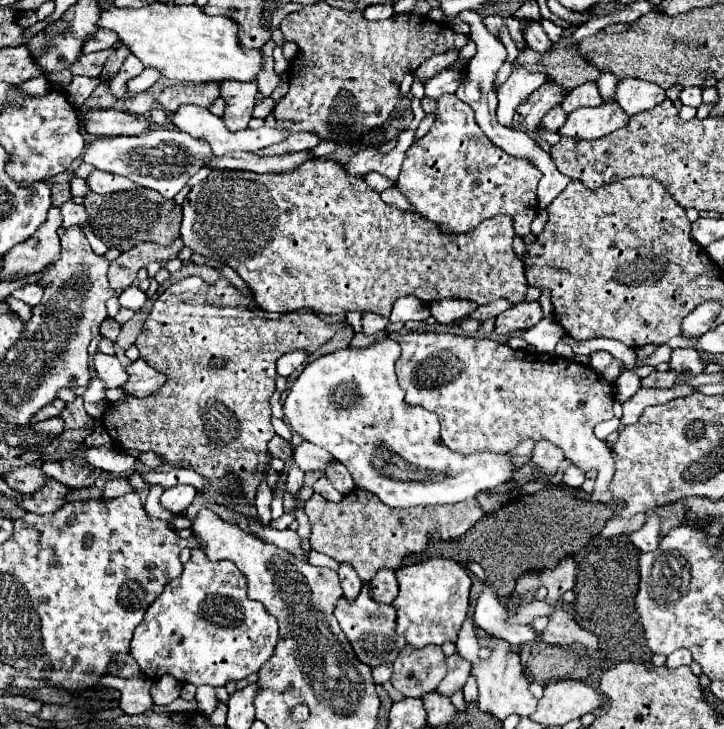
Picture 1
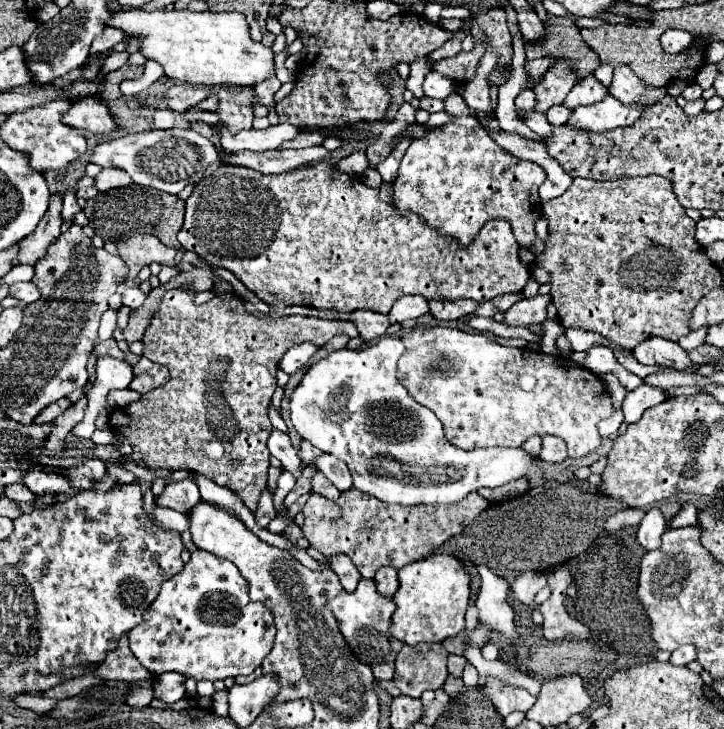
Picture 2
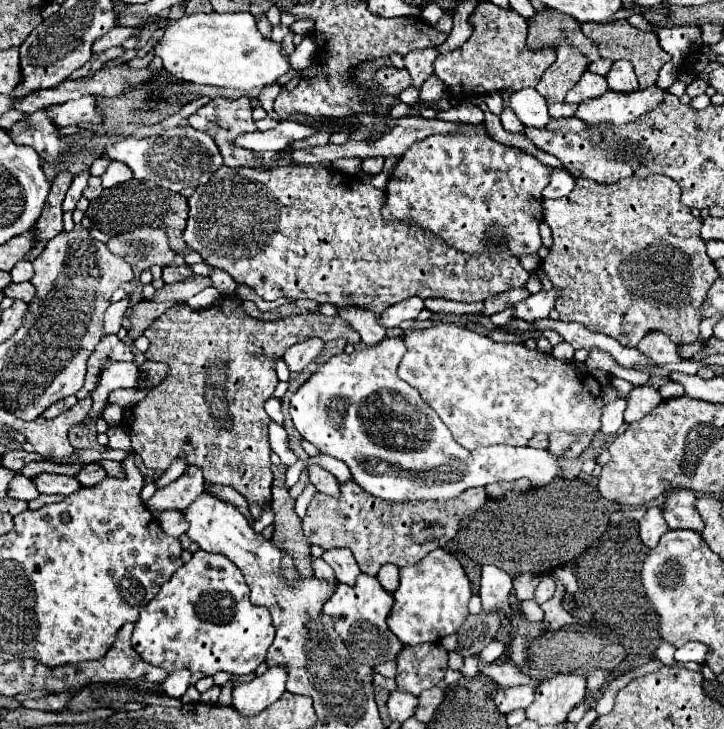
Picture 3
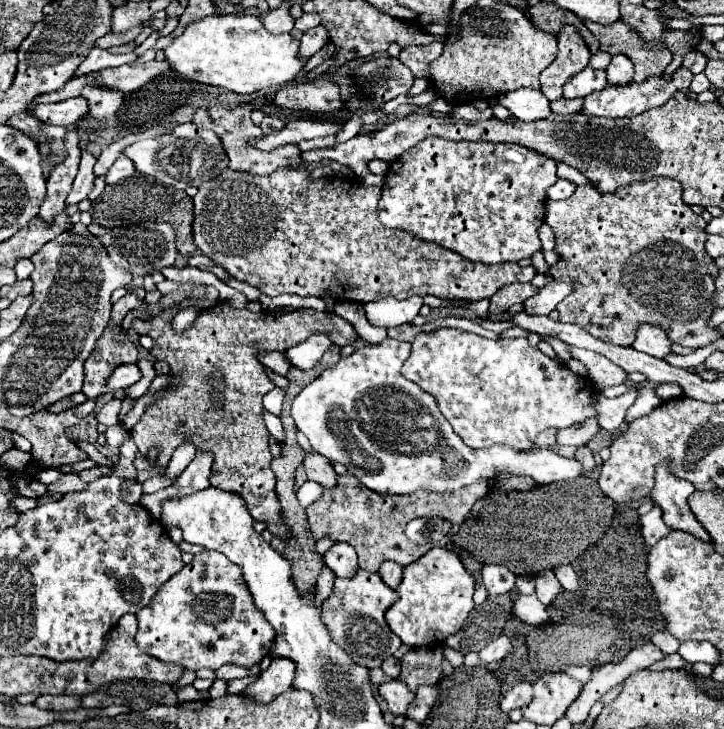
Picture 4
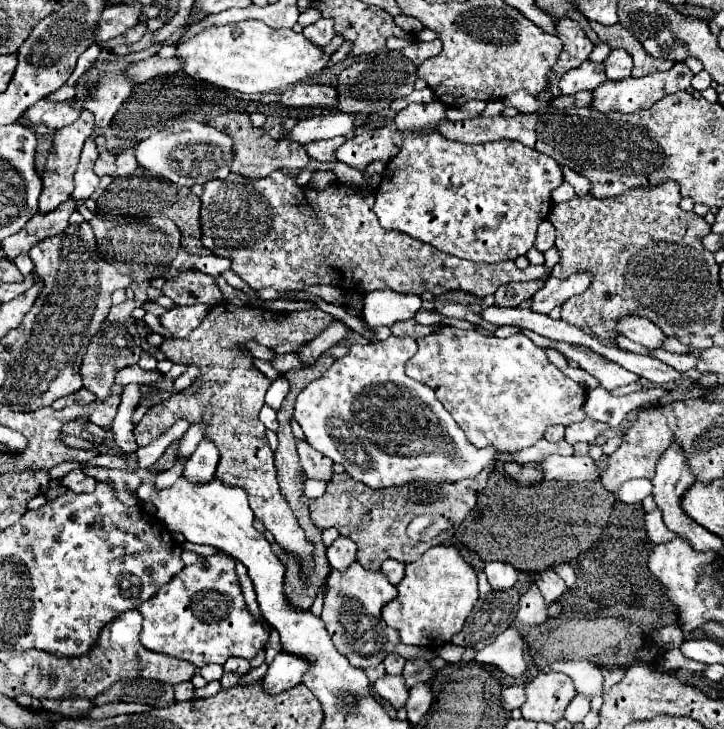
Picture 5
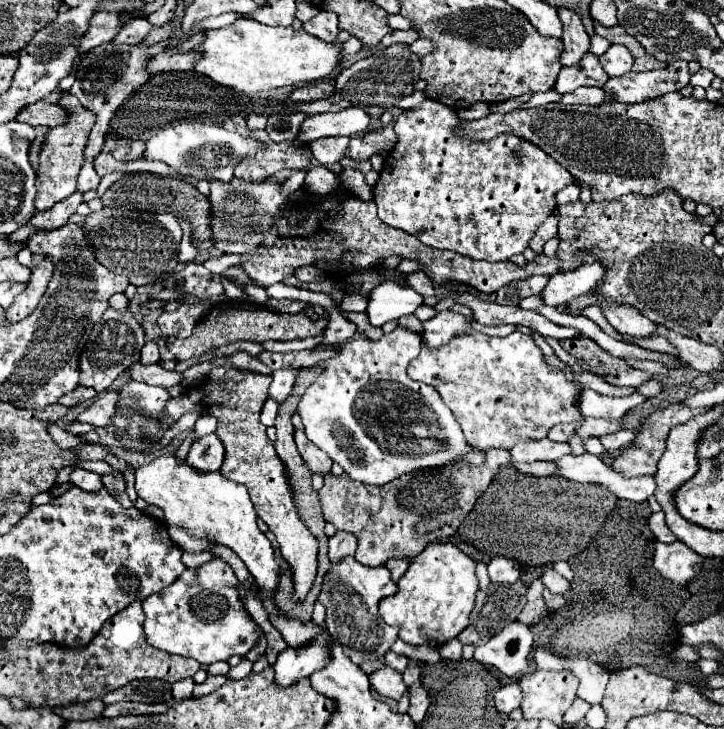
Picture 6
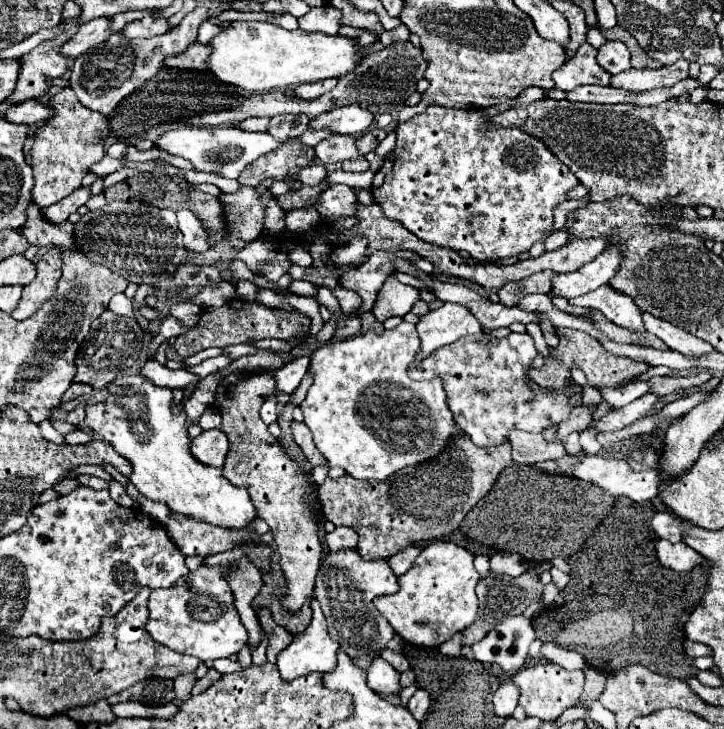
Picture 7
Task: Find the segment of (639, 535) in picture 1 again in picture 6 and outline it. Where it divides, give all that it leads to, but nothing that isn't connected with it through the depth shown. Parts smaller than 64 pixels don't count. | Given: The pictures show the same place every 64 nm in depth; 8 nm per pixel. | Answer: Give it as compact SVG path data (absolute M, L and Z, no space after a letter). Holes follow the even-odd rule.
M664 512L652 514L650 520L648 520L648 526L650 526L650 530L654 532L654 536L656 536L660 542L676 542L676 540L678 540L678 538L672 534L672 530L668 528L666 518L664 518Z

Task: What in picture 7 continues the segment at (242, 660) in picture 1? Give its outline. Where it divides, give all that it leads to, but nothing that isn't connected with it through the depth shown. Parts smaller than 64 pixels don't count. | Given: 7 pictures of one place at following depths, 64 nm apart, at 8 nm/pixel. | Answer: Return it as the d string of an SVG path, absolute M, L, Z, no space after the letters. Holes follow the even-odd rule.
M200 566L196 572L190 572L174 586L154 590L148 600L150 620L146 624L152 638L158 644L164 644L182 654L196 656L202 662L228 658L230 654L240 652L248 640L248 632L240 622L232 590L224 580L224 572L226 568L222 566Z

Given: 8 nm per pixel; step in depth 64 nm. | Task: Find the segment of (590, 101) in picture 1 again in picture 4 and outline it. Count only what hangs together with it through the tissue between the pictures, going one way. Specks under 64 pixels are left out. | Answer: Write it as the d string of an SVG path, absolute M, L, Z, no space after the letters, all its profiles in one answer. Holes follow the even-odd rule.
M586 66L584 70L580 70L578 74L574 74L572 78L566 80L564 96L566 98L588 96L588 92L602 90L606 84L608 84L608 80L606 80L606 72L604 70L594 70L590 66Z

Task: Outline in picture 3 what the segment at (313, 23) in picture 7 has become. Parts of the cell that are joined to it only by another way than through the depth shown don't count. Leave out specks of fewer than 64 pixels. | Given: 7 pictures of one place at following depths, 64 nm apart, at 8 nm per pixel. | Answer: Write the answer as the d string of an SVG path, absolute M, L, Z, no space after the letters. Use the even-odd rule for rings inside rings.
M312 34L304 36L304 40L302 40L302 42L296 46L296 50L290 54L292 68L298 70L298 72L304 70L304 68L308 68L308 66L312 64L314 56L316 56L316 50L318 50L318 44L316 44L314 36L312 36Z

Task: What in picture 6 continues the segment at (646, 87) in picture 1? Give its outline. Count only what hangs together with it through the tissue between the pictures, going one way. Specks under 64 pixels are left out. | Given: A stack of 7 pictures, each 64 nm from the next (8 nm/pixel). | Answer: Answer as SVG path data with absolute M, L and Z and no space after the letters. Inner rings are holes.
M612 44L600 56L600 64L606 70L606 74L610 74L610 76L622 76L622 74L630 72L630 68L632 68L632 54L624 46Z

